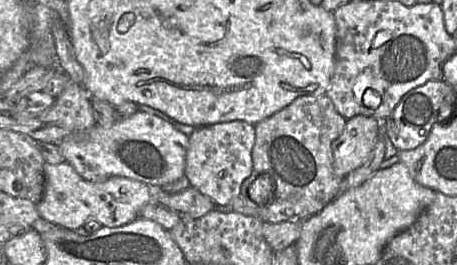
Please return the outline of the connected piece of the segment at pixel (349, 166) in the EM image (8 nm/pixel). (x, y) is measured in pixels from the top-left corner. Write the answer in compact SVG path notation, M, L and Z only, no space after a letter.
M357 115L347 120L342 134L333 141L334 171L340 178L362 166L379 139L379 122Z

